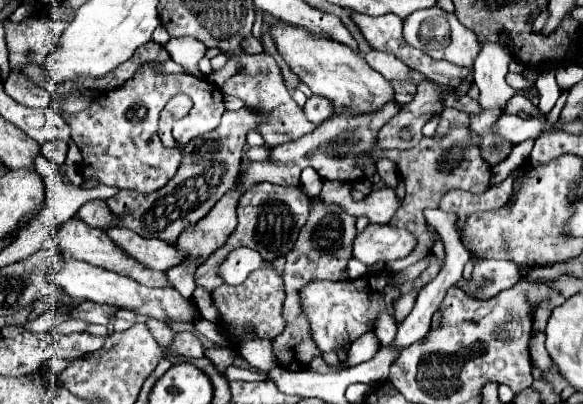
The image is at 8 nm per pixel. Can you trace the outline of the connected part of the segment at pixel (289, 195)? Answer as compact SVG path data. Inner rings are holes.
M262 181L262 183L252 185L240 197L236 213L238 213L238 227L230 233L226 243L222 247L218 247L194 271L196 285L204 287L206 291L214 291L216 287L222 285L222 279L216 277L214 269L218 269L218 265L222 263L222 259L226 259L226 253L230 253L230 249L246 245L246 247L262 253L262 257L266 257L266 261L272 261L280 255L286 255L294 247L294 241L298 237L298 229L306 223L308 201L306 201L306 195L300 187L284 187L284 185L272 185L268 181Z

